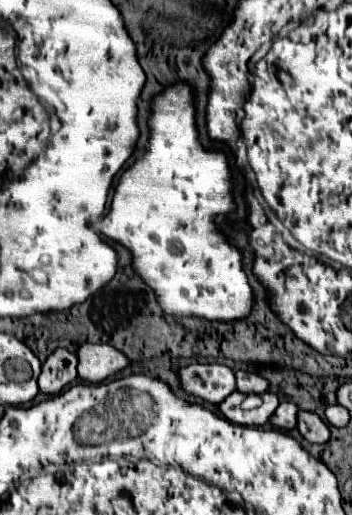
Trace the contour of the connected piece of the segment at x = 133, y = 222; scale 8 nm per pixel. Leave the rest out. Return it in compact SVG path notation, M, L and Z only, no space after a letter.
M179 83L165 89L153 105L149 119L151 137L147 151L135 161L121 177L115 187L109 215L99 223L105 237L119 241L133 251L133 267L143 281L155 289L155 295L167 315L177 317L205 317L209 321L233 321L249 315L251 311L251 287L245 273L241 271L241 255L231 247L215 225L215 215L233 211L233 199L229 195L229 165L221 151L209 151L199 145L195 129L195 107L193 95L187 85Z

